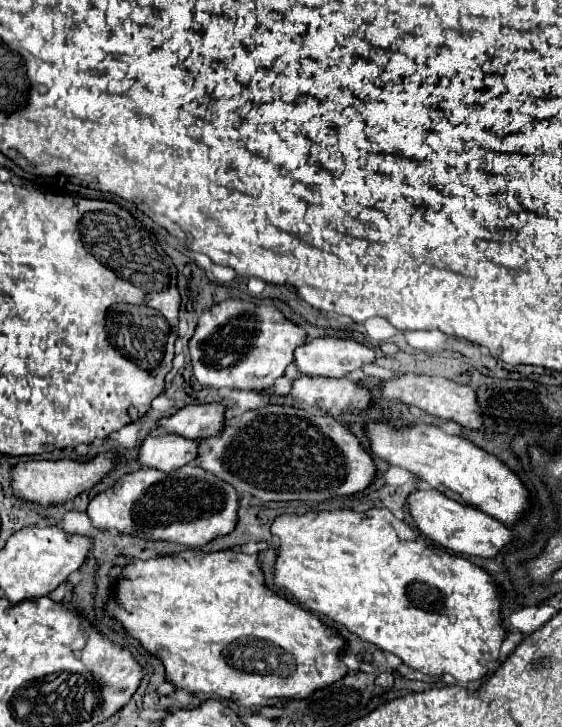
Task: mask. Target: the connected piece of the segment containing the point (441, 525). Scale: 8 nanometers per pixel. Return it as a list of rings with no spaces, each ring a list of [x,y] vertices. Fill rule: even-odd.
[[[414,490],[408,494],[406,508],[418,526],[418,530],[436,546],[442,546],[446,550],[454,550],[464,556],[482,556],[492,558],[498,554],[498,550],[512,540],[512,532],[498,522],[496,518],[472,508],[464,506],[456,500],[446,498],[438,490]]]

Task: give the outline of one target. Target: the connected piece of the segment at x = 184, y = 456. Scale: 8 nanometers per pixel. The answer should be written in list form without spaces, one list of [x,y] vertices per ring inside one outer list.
[[[176,434],[148,436],[138,448],[136,462],[140,466],[172,472],[196,458],[196,446],[198,446],[198,440],[190,440]]]

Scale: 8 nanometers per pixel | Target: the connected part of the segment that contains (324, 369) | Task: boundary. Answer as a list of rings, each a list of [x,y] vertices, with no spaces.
[[[314,338],[294,352],[294,364],[306,376],[342,378],[366,362],[374,362],[374,350],[352,338]]]

